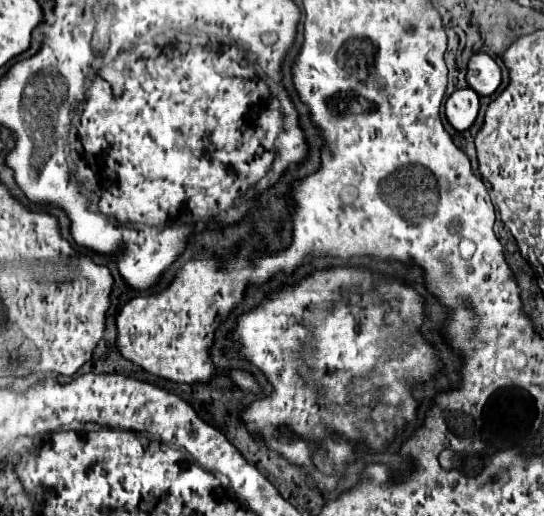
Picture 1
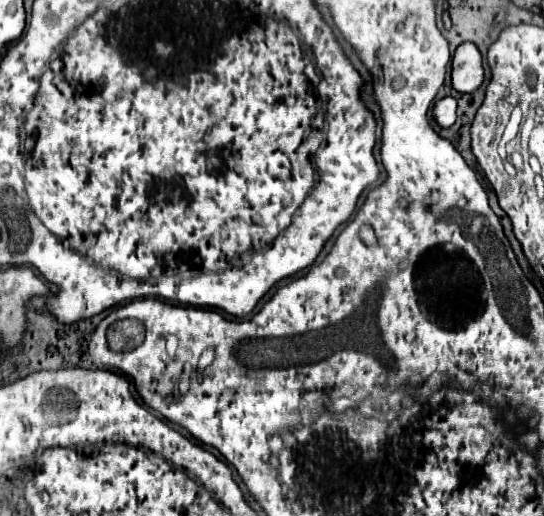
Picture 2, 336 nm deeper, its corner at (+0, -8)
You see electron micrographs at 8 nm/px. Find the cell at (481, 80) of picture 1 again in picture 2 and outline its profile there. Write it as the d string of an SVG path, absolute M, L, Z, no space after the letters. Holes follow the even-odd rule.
M462 43L452 57L452 87L458 93L472 93L484 79L482 55L474 43Z

